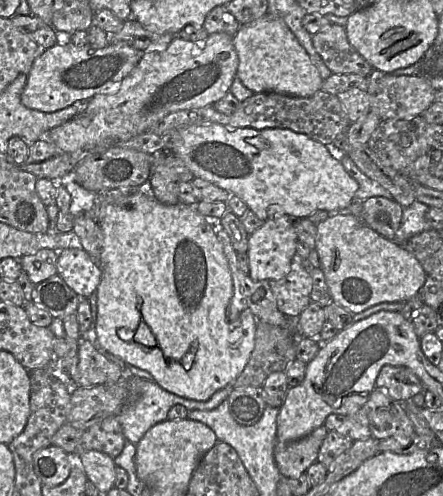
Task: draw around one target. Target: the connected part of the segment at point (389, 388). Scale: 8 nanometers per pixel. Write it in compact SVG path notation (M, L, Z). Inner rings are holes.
M404 366L382 367L375 385L397 401L410 399L425 389L417 375Z

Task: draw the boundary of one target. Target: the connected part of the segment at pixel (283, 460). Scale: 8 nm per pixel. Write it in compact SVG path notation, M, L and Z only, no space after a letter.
M321 426L302 439L287 443L277 442L274 460L281 477L298 478L317 462L320 447L327 433L327 429Z

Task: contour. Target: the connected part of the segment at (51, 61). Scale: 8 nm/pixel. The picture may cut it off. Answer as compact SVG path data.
M59 37L57 44L35 59L21 96L24 106L42 112L55 112L97 94L108 94L136 68L143 52L123 42L113 41L104 48L93 48L64 40L64 37Z

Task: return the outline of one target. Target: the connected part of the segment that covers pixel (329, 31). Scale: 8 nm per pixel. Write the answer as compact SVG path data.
M330 25L312 35L312 44L334 74L369 76L374 70L350 44L344 26Z

